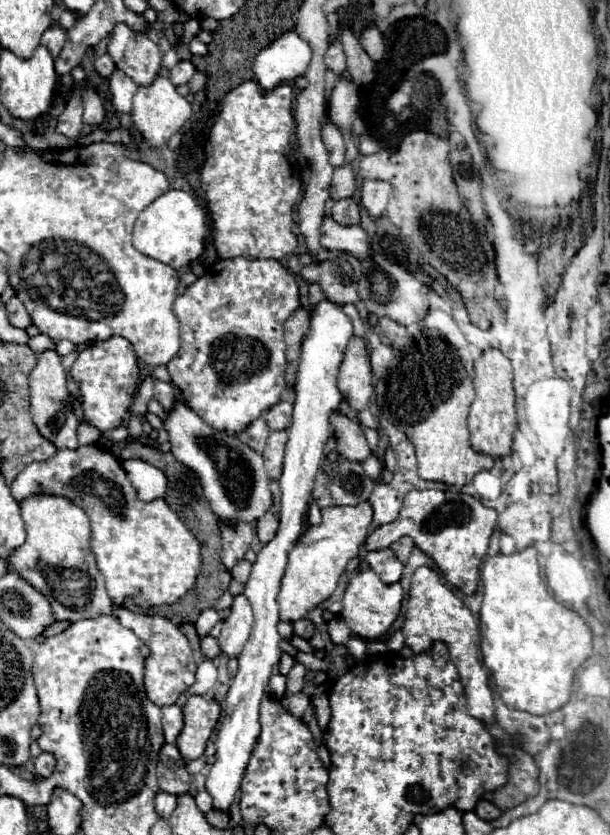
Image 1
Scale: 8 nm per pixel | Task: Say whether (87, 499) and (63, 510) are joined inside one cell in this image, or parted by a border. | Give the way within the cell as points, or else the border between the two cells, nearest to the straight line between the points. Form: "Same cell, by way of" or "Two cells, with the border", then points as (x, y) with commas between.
Two cells, with the border (20, 503), (38, 493), (56, 494), (69, 498), (71, 502), (85, 510), (90, 520), (90, 547), (96, 560), (97, 568), (105, 579)

